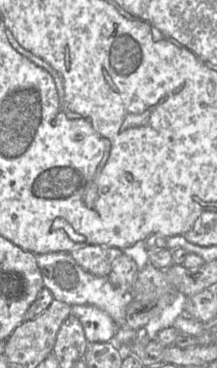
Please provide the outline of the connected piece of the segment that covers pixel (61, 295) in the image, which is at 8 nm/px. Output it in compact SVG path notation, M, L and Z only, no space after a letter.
M50 252L35 255L35 257L42 275L43 285L50 290L54 299L69 305L96 306L106 312L117 326L120 326L116 339L121 345L128 345L134 341L136 330L124 326L126 309L130 302L128 293L121 292L113 286L107 276L96 276L82 269L69 252Z

